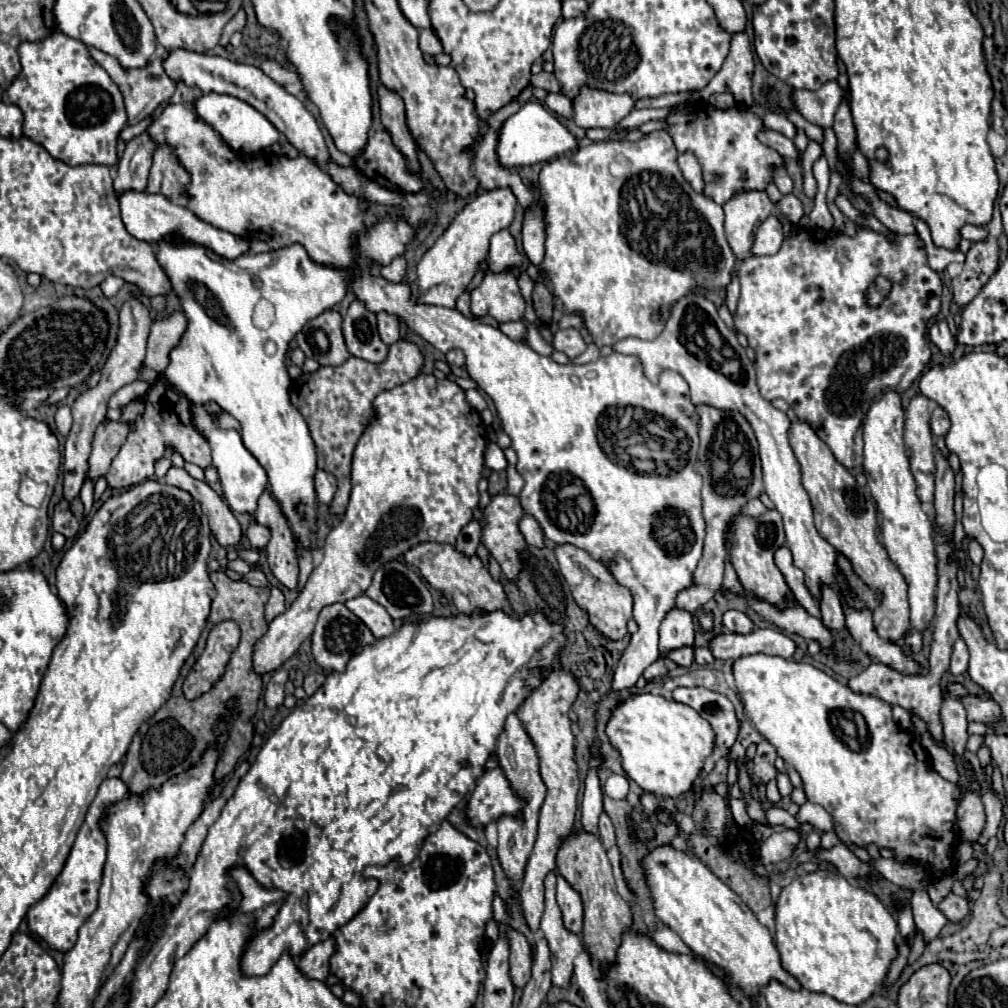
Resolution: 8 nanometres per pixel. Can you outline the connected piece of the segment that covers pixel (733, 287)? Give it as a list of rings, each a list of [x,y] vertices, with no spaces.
[[[734,276],[730,286],[728,286],[728,294],[726,294],[726,306],[730,310],[730,314],[734,316],[736,314],[736,306],[738,306],[738,296],[740,296],[740,284],[738,284],[738,278]]]

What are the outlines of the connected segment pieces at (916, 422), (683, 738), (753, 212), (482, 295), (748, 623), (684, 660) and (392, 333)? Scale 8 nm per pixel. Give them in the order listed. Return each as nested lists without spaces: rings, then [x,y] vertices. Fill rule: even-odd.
[[[924,394],[914,396],[908,404],[904,442],[906,442],[912,474],[916,476],[918,498],[922,502],[932,502],[934,470],[936,470],[934,468],[934,438],[930,430],[928,398]]]
[[[636,694],[622,702],[614,710],[606,734],[620,750],[626,774],[644,792],[658,796],[668,794],[668,798],[674,800],[692,790],[694,780],[704,770],[716,746],[712,726],[696,710],[654,694]]]
[[[740,192],[732,200],[724,204],[724,228],[730,248],[738,262],[750,258],[752,238],[756,226],[764,222],[770,214],[774,214],[774,206],[768,200],[766,192]]]
[[[512,272],[486,274],[482,284],[470,294],[470,310],[474,316],[492,316],[496,322],[524,318],[524,298]]]
[[[728,610],[722,618],[722,624],[726,626],[728,632],[734,632],[734,634],[750,634],[754,630],[752,620],[738,610]]]
[[[686,646],[686,648],[678,648],[678,650],[670,652],[668,658],[670,658],[676,666],[680,666],[680,668],[690,668],[692,662],[694,662],[694,650],[688,648],[688,646]]]
[[[380,312],[380,314],[378,314],[378,332],[380,332],[382,342],[386,342],[388,346],[394,344],[394,342],[398,342],[398,338],[400,338],[398,318],[392,316],[392,314]]]

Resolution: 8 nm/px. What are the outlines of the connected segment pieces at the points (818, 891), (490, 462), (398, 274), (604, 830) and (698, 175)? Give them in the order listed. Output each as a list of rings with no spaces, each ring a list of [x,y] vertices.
[[[812,872],[788,884],[776,904],[776,932],[774,942],[780,952],[782,968],[790,972],[806,990],[822,992],[838,1002],[858,1006],[866,1002],[876,988],[886,980],[892,960],[898,956],[898,924],[886,906],[864,888],[852,886],[836,872]]]
[[[488,442],[484,460],[486,460],[486,466],[490,470],[506,470],[508,468],[508,460],[504,456],[504,450],[496,442]]]
[[[404,256],[394,258],[388,266],[384,266],[384,268],[380,270],[380,274],[382,274],[386,280],[390,280],[390,282],[402,282],[402,280],[404,280],[404,274],[406,274],[406,260],[404,260]]]
[[[600,814],[600,840],[604,844],[604,848],[612,848],[616,844],[616,834],[614,834],[614,826],[612,820],[608,818],[608,814]]]
[[[684,152],[684,154],[678,154],[678,164],[680,164],[684,178],[692,184],[692,188],[696,192],[702,192],[702,188],[704,188],[702,170],[700,170],[700,164],[696,162],[696,158],[690,152]]]

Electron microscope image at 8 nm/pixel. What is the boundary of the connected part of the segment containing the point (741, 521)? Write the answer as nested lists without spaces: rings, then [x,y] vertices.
[[[768,510],[766,514],[758,518],[748,518],[748,516],[736,516],[734,518],[734,536],[732,536],[732,546],[728,546],[728,554],[732,558],[732,564],[736,568],[736,574],[742,582],[742,586],[756,598],[770,602],[772,606],[786,610],[792,606],[798,606],[794,600],[782,572],[778,570],[774,562],[774,552],[784,546],[784,528],[782,528],[782,518],[778,510]]]

